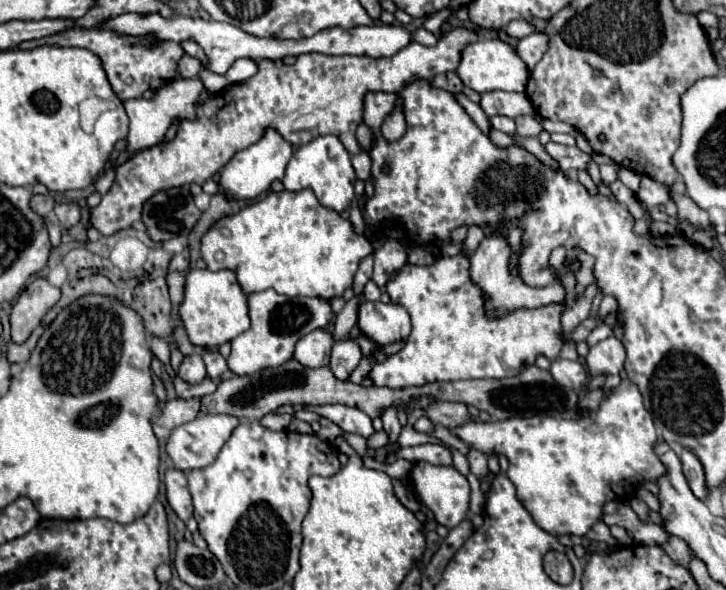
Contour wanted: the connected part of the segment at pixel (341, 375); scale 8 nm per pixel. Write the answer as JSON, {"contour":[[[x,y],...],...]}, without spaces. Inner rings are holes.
{"contour":[[[354,339],[338,341],[332,349],[332,361],[330,361],[330,369],[334,377],[340,381],[348,381],[350,373],[358,367],[360,357],[362,357],[360,345]]]}

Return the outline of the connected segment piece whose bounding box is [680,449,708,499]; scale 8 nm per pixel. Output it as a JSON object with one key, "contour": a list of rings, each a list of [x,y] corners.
{"contour":[[[684,449],[682,455],[680,455],[680,461],[682,461],[684,477],[686,477],[692,493],[698,499],[706,499],[708,497],[708,489],[706,489],[706,483],[704,483],[704,469],[702,469],[702,463],[698,461],[698,457],[692,451]]]}

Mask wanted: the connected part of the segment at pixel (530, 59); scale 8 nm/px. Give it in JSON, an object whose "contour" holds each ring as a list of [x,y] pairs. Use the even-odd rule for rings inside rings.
{"contour":[[[538,31],[538,33],[532,33],[524,39],[520,39],[520,43],[516,45],[516,51],[520,53],[520,57],[524,57],[528,69],[532,69],[542,59],[542,55],[546,53],[548,43],[550,43],[550,37],[542,31]]]}

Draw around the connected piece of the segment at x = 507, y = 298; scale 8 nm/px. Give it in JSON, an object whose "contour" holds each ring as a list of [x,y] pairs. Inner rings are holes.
{"contour":[[[490,233],[480,241],[480,247],[474,251],[472,259],[470,259],[470,273],[472,273],[472,281],[476,281],[476,285],[480,285],[488,297],[486,301],[486,309],[488,315],[504,315],[508,311],[514,309],[536,309],[554,301],[562,301],[564,299],[564,291],[560,289],[560,295],[556,295],[558,287],[552,289],[534,289],[528,287],[522,277],[520,277],[520,269],[510,269],[510,255],[512,255],[512,247],[508,243],[508,237],[500,235],[500,233]]]}

